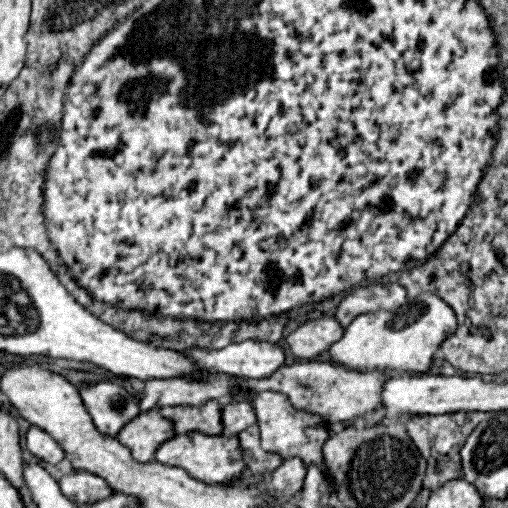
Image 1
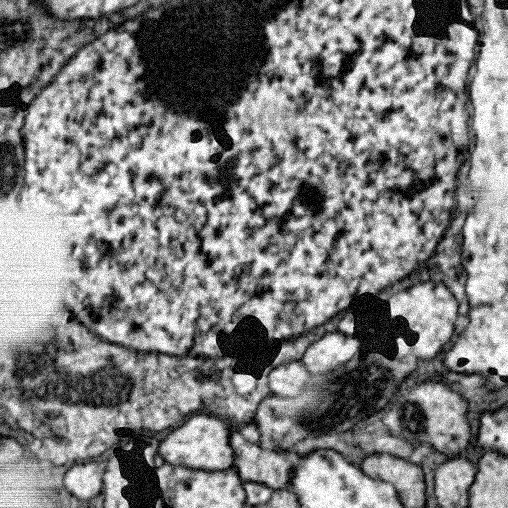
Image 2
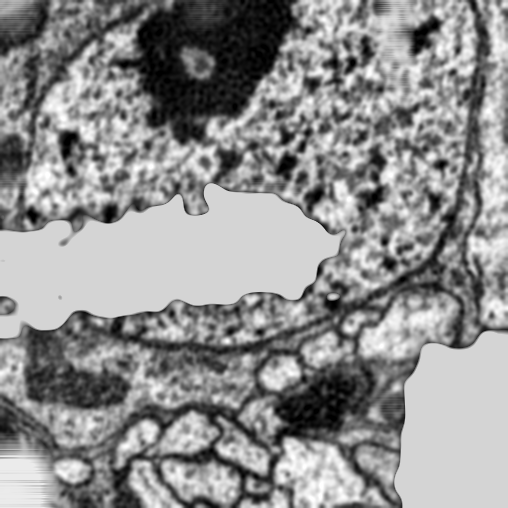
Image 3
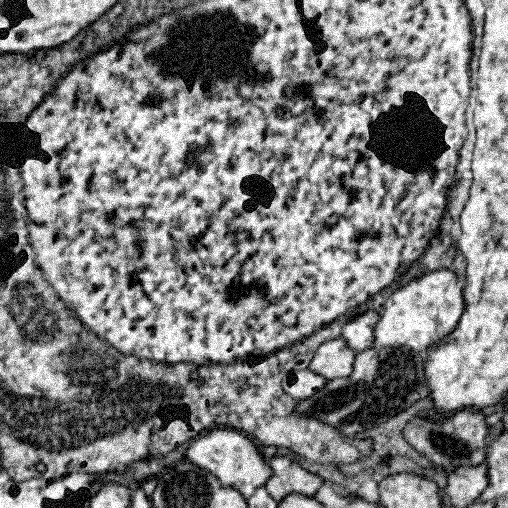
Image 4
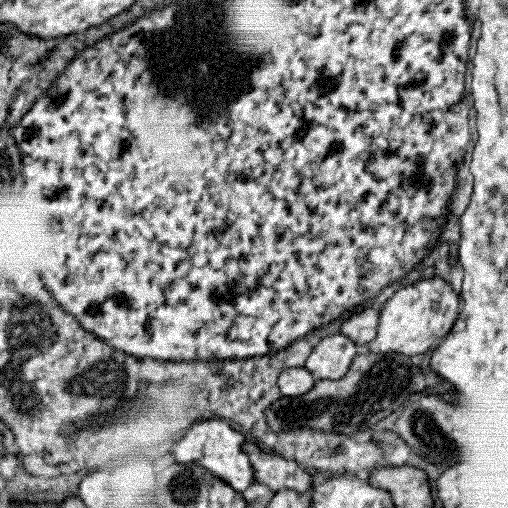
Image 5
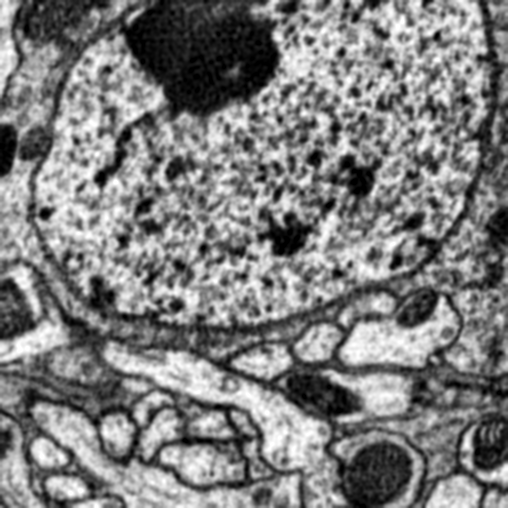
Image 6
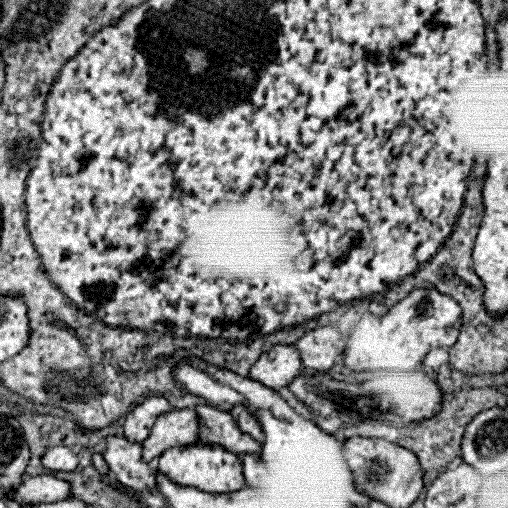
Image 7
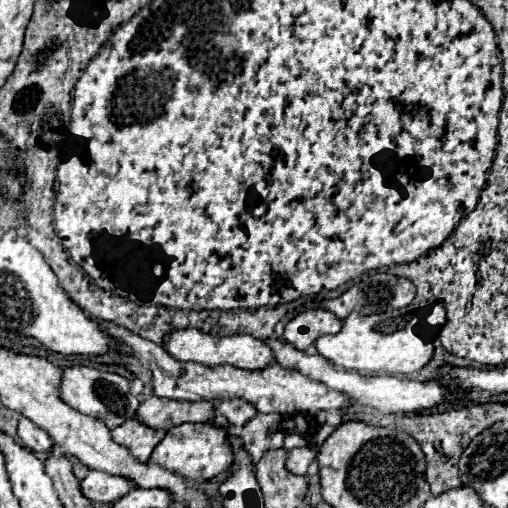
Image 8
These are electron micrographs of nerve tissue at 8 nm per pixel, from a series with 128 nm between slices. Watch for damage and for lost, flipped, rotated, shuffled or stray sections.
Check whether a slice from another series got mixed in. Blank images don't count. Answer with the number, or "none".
none

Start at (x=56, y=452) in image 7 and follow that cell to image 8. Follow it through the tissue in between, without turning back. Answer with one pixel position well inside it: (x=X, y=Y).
(x=33, y=436)

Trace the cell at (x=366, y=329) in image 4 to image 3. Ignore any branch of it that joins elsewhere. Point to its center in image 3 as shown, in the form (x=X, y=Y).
(x=351, y=325)

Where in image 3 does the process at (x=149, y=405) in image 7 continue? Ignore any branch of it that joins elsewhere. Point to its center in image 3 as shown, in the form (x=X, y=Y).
(x=147, y=432)

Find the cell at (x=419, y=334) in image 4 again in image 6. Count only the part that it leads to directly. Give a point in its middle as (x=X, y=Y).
(x=426, y=323)

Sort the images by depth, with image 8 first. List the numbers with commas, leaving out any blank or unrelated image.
8, 1, 6, 7, 3, 2, 5, 4

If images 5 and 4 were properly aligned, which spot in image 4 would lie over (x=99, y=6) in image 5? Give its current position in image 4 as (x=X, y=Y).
(x=99, y=6)

